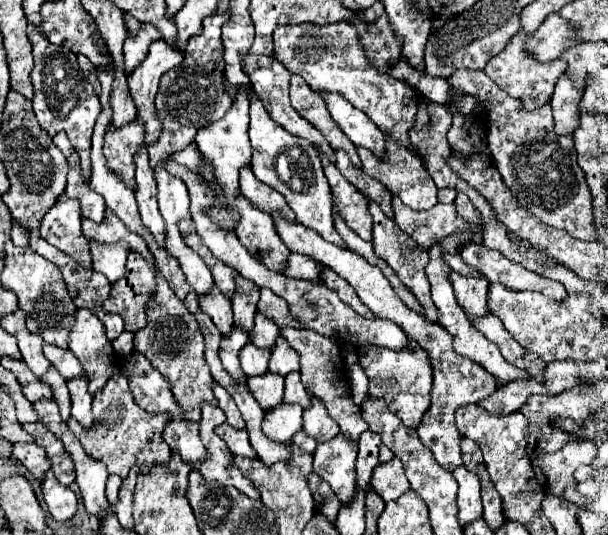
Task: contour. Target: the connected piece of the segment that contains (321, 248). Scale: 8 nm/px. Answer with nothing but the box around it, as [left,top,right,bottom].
[273,213,497,471]

